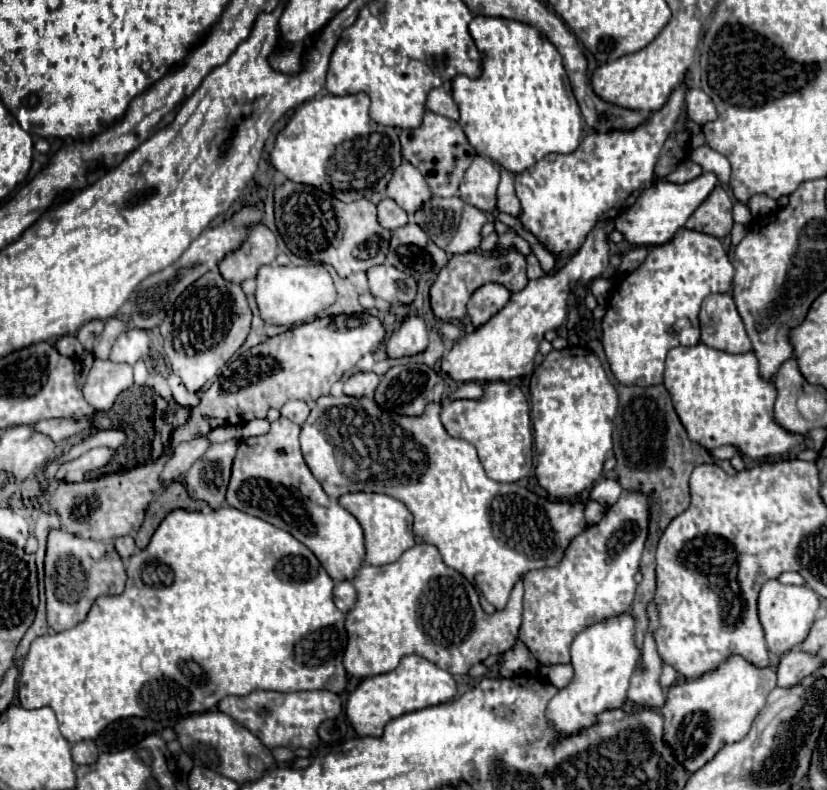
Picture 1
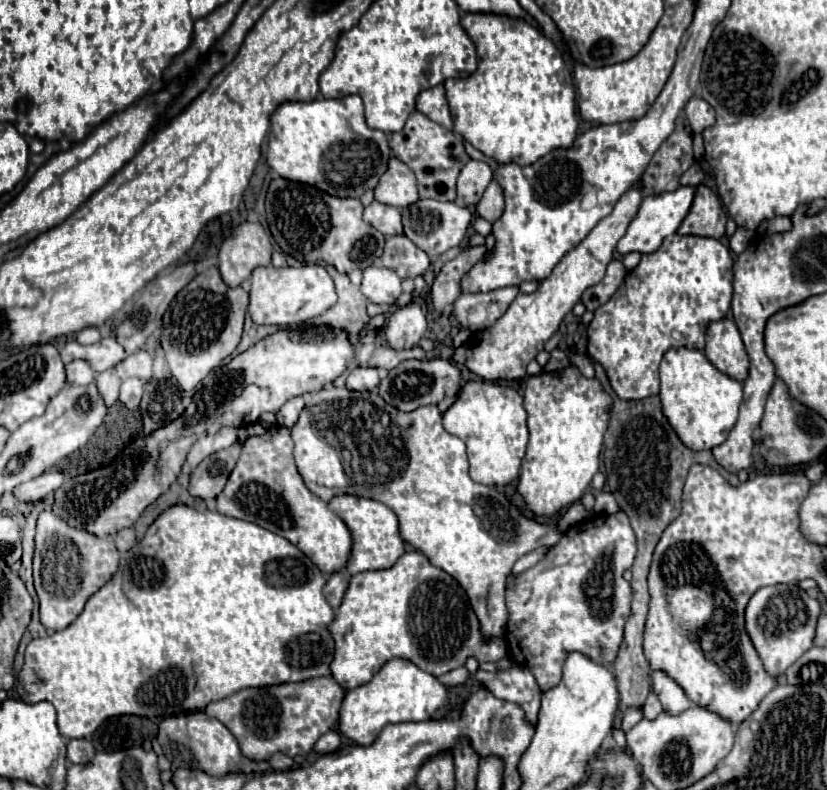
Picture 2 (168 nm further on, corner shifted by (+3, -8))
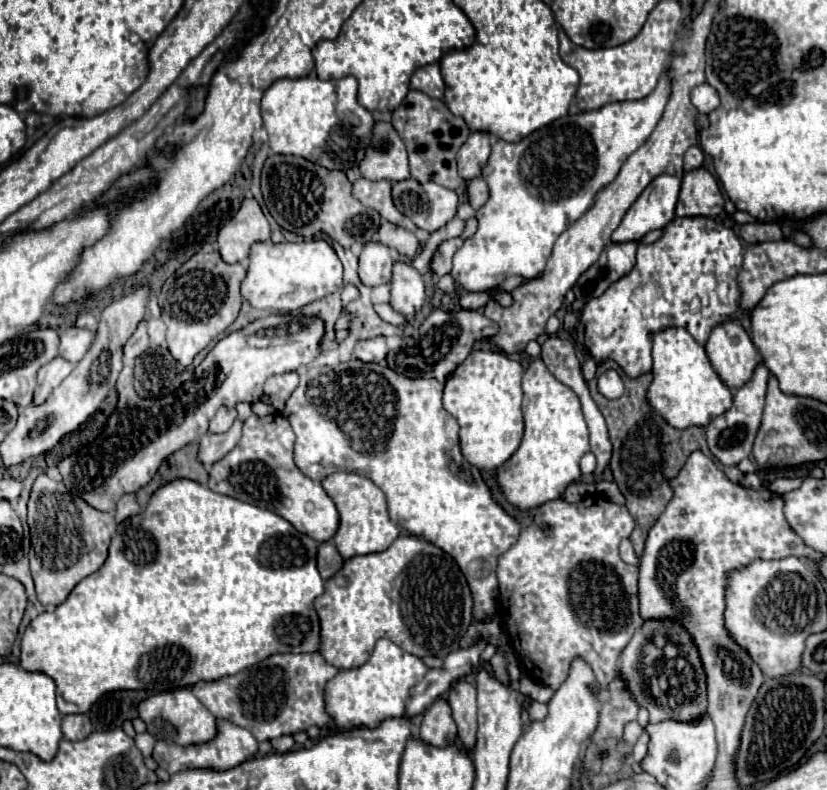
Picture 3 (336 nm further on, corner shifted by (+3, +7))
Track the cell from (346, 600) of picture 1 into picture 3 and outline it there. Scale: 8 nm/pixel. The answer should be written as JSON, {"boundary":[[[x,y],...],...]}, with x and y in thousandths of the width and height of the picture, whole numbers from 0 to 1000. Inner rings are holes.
{"boundary":[[[403,684],[393,686],[386,691],[386,704],[383,704],[383,719],[386,719],[386,727],[391,734],[398,734],[403,732],[415,716],[415,706],[412,701],[407,699]]]}

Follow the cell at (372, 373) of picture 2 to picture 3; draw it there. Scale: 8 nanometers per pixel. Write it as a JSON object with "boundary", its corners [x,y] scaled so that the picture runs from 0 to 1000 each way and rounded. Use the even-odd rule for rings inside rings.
{"boundary":[[[451,428],[451,430],[439,430],[429,438],[429,453],[437,458],[461,458],[468,451],[468,438],[466,428]]]}

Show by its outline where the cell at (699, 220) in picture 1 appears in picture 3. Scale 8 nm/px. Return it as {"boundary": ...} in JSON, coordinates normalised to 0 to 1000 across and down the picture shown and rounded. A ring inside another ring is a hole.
{"boundary":[[[852,213],[828,218],[823,230],[823,248],[819,256],[819,273],[857,273],[874,271],[874,248],[865,225]]]}

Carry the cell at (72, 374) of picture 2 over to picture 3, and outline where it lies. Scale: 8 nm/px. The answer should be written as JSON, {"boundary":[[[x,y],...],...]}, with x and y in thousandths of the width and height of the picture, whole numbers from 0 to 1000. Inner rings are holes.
{"boundary":[[[69,451],[67,456],[62,456],[59,461],[54,461],[50,468],[47,468],[47,486],[45,486],[45,494],[42,494],[42,504],[40,509],[42,511],[50,511],[54,509],[54,504],[64,496],[67,489],[74,486],[74,481],[79,481],[86,471],[88,471],[91,461]]]}

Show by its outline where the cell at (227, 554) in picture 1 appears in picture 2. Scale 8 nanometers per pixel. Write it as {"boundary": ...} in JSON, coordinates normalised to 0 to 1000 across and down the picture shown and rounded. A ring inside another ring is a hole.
{"boundary":[[[209,639],[200,644],[178,670],[175,680],[161,690],[144,710],[141,725],[127,738],[115,753],[108,756],[98,778],[79,796],[67,799],[64,804],[40,809],[30,822],[30,842],[21,857],[21,877],[33,890],[59,887],[69,897],[69,920],[79,935],[110,933],[112,925],[132,908],[141,905],[173,905],[173,908],[207,908],[231,900],[248,897],[255,887],[272,885],[296,870],[318,870],[335,867],[347,862],[366,862],[376,857],[398,854],[398,842],[403,837],[403,809],[398,804],[398,789],[405,781],[405,773],[398,768],[391,756],[393,728],[386,718],[364,700],[345,680],[333,677],[308,662],[291,659],[284,654],[267,652],[262,647],[238,647],[229,639]]]}

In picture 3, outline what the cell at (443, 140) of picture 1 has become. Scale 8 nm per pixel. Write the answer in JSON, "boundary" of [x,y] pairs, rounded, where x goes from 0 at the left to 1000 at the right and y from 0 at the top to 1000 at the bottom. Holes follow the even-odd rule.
{"boundary":[[[497,114],[485,129],[485,137],[475,142],[475,162],[480,165],[485,177],[490,177],[490,185],[495,192],[495,213],[502,228],[507,228],[509,233],[524,228],[550,243],[562,238],[562,230],[553,220],[550,197],[570,167],[565,157],[557,149],[548,147],[533,127],[524,127],[511,116]]]}

